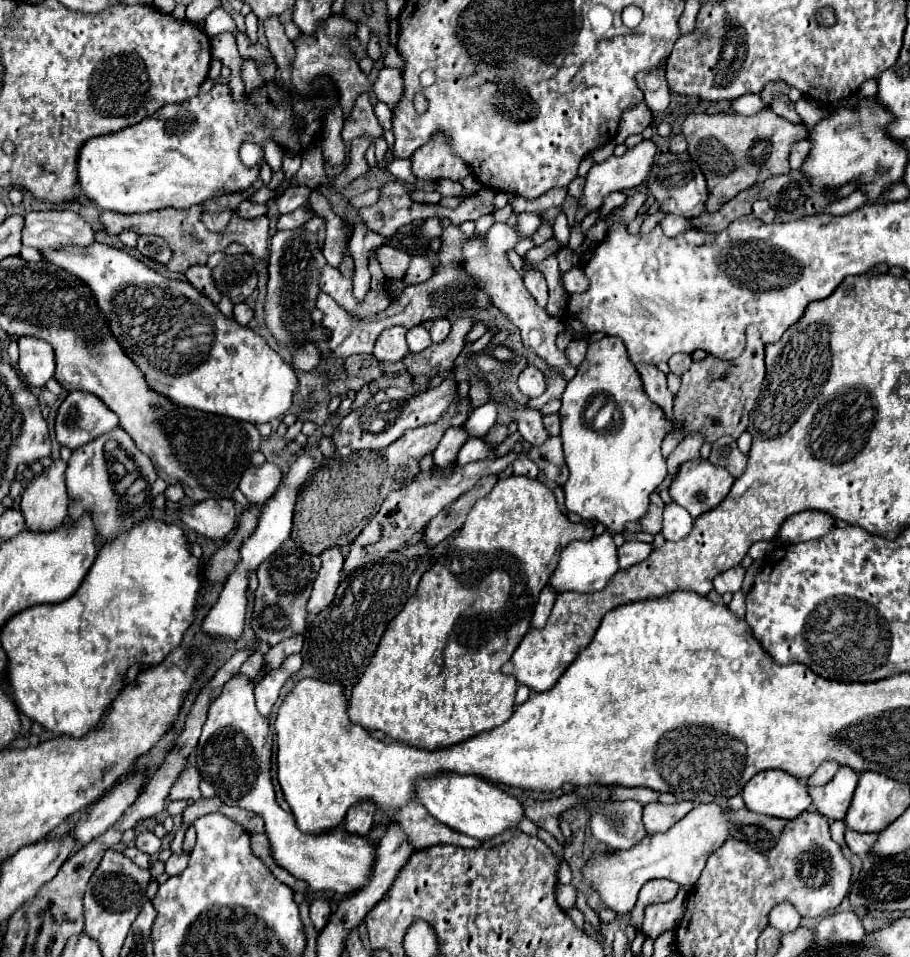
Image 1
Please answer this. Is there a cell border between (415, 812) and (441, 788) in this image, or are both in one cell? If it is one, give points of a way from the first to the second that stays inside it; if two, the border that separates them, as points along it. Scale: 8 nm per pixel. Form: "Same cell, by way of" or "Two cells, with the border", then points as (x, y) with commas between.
Two cells, with the border (416, 800), (426, 807), (428, 813), (433, 818), (436, 818), (437, 822), (443, 823), (446, 827), (449, 827), (449, 830), (454, 831)

